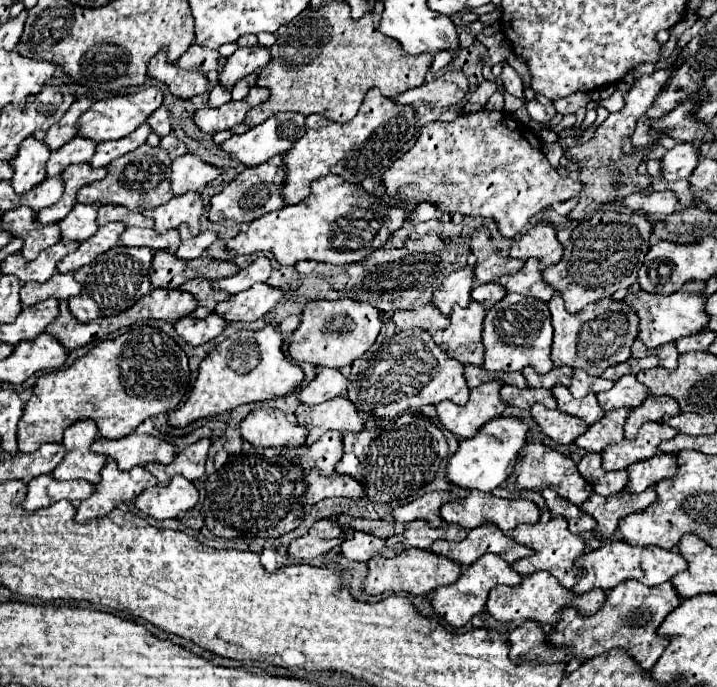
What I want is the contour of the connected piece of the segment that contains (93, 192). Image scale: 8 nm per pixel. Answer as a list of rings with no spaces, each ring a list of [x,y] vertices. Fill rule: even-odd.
[[[141,145],[139,149],[117,157],[107,165],[107,177],[103,181],[95,181],[91,185],[85,185],[77,193],[77,203],[101,203],[101,205],[123,205],[129,211],[145,211],[155,209],[163,203],[167,203],[171,195],[171,159],[169,153],[161,147],[149,147]]]

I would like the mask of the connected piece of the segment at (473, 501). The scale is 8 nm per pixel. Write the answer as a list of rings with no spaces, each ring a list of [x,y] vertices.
[[[471,491],[465,499],[451,501],[447,505],[443,505],[441,507],[441,519],[445,523],[461,525],[465,529],[475,529],[475,527],[479,527],[483,523],[493,523],[503,533],[509,533],[519,523],[537,523],[539,521],[539,507],[533,501],[529,501],[529,499],[499,499],[499,497],[491,495],[491,493]]]

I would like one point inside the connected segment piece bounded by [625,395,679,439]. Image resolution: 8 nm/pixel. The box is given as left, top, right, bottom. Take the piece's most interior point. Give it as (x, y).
(653, 408)

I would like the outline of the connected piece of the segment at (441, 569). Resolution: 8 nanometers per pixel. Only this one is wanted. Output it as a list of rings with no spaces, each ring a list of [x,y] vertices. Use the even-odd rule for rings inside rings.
[[[405,549],[403,553],[395,555],[393,559],[385,557],[373,557],[367,561],[367,577],[363,583],[363,593],[365,595],[383,595],[383,593],[407,593],[407,595],[417,595],[425,597],[431,591],[435,591],[441,585],[451,585],[459,579],[461,567],[445,557],[439,557],[431,551],[421,551],[421,549]]]

